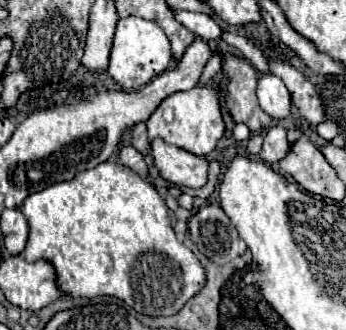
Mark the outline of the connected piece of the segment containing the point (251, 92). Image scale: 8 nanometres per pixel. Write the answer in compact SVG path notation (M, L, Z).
M225 56L223 72L229 78L227 84L227 108L235 122L243 122L249 130L265 132L271 128L273 118L265 114L257 102L257 72L249 66L249 62L239 60L237 56Z

